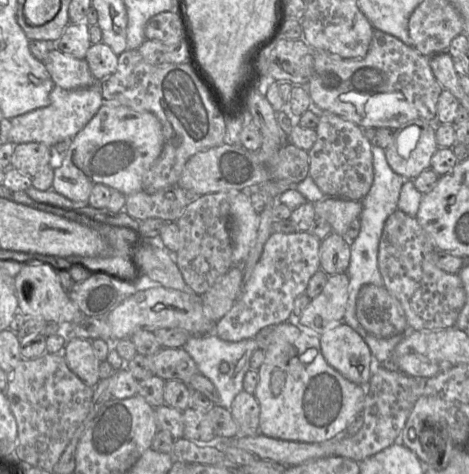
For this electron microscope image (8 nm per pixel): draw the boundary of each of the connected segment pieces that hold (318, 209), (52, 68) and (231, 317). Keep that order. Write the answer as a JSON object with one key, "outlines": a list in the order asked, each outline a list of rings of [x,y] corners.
{"outlines":[[[[325,197],[314,203],[316,217],[326,219],[333,232],[345,236],[351,222],[359,219],[362,211],[361,201],[344,198]]],[[[53,48],[43,61],[54,84],[65,89],[75,90],[99,83],[91,74],[85,59],[76,59]]],[[[310,231],[272,232],[251,277],[229,312],[215,323],[214,333],[224,341],[238,342],[255,338],[266,326],[287,322],[295,299],[305,293],[310,278],[321,268],[320,245],[321,240]]]]}

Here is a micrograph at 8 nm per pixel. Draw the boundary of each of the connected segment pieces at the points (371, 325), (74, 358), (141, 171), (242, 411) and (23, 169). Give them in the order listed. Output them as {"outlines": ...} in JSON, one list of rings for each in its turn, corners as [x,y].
{"outlines":[[[[366,284],[361,287],[356,316],[366,332],[378,338],[389,338],[410,331],[401,303],[385,286]]],[[[69,340],[65,345],[65,360],[69,369],[87,386],[94,388],[99,382],[100,361],[95,356],[91,340]]],[[[104,103],[85,127],[69,141],[60,166],[54,169],[52,190],[72,201],[85,203],[88,203],[91,190],[95,184],[107,185],[125,196],[139,192],[142,190],[143,177],[160,156],[163,144],[162,125],[153,113]]],[[[245,390],[239,392],[229,410],[238,425],[239,436],[255,436],[259,433],[260,407],[253,394]]],[[[20,143],[14,147],[10,164],[23,175],[33,178],[49,165],[51,157],[51,149],[44,143]]]]}

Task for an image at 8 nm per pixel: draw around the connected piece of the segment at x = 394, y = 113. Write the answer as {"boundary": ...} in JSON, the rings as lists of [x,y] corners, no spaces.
{"boundary":[[[375,30],[368,53],[363,58],[345,59],[326,50],[315,50],[314,73],[306,85],[316,106],[325,112],[336,114],[359,127],[387,127],[397,130],[405,123],[420,119],[437,121],[437,103],[443,87],[435,78],[429,64],[429,57],[420,54],[398,38]]]}

